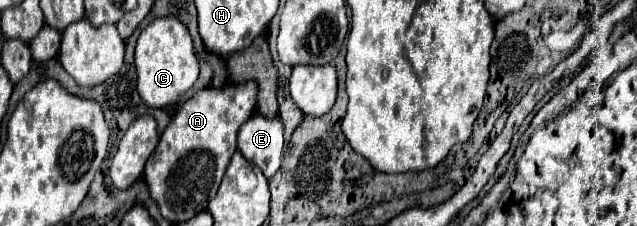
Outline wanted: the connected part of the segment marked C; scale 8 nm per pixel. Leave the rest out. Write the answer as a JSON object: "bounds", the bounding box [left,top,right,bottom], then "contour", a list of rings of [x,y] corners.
{"bounds":[135,16,199,108],"contour":[[[175,16],[155,18],[147,28],[141,30],[135,48],[137,68],[137,92],[143,102],[151,108],[169,108],[181,94],[185,94],[199,76],[199,62],[193,50],[193,38],[187,26]]]}

